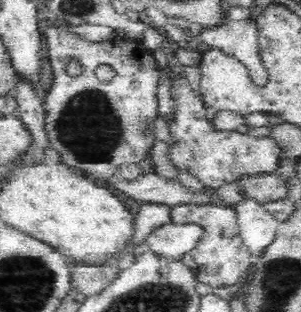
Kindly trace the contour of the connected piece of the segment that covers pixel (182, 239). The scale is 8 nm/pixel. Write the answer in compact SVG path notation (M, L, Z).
M175 224L159 226L146 239L152 252L164 258L179 259L197 246L203 228L196 224Z

